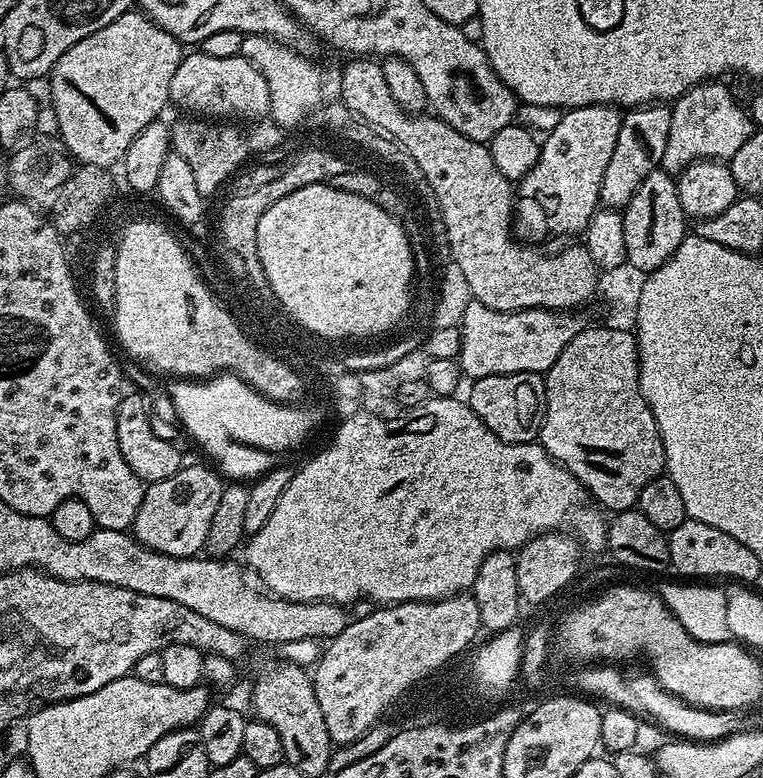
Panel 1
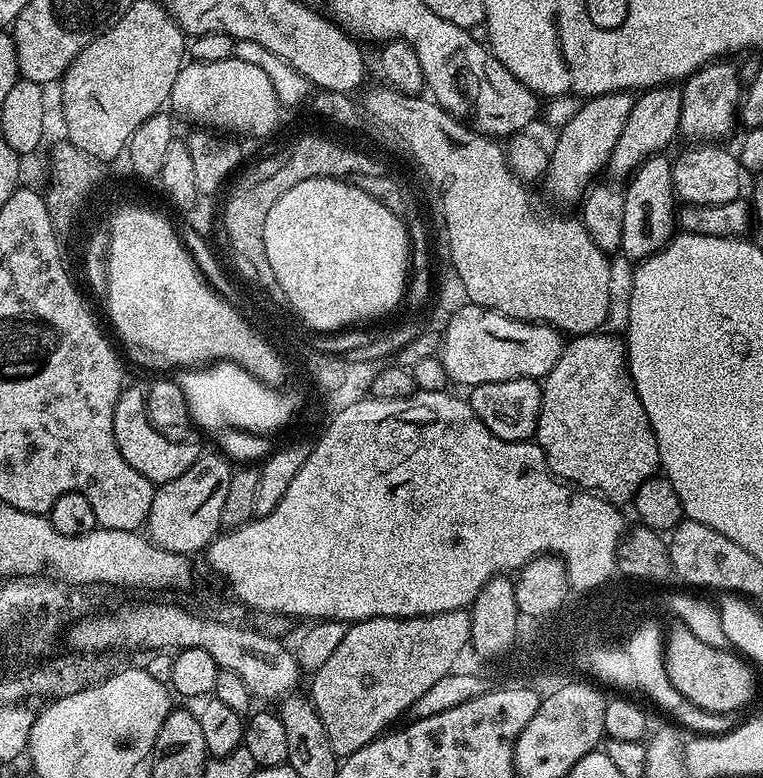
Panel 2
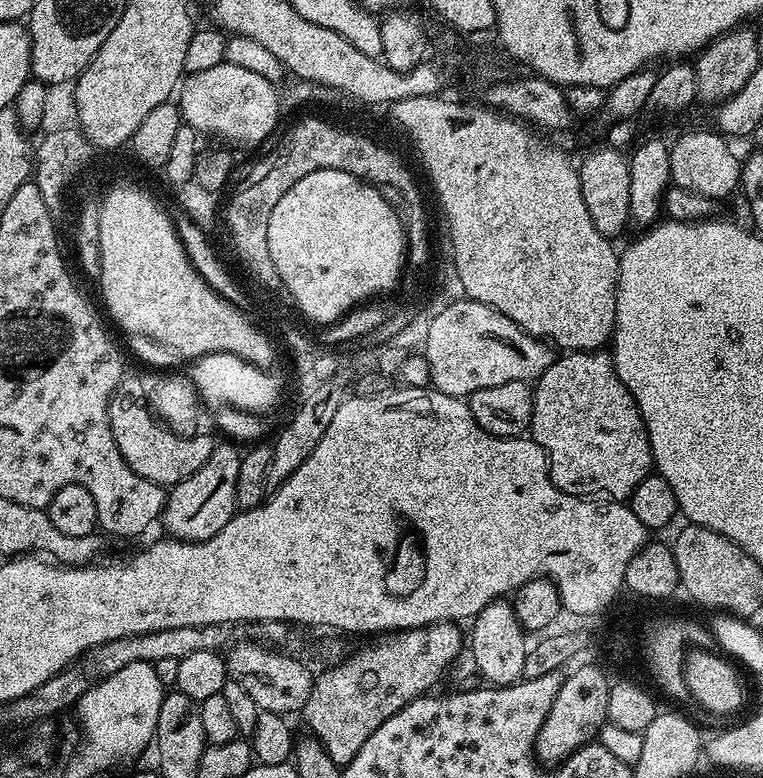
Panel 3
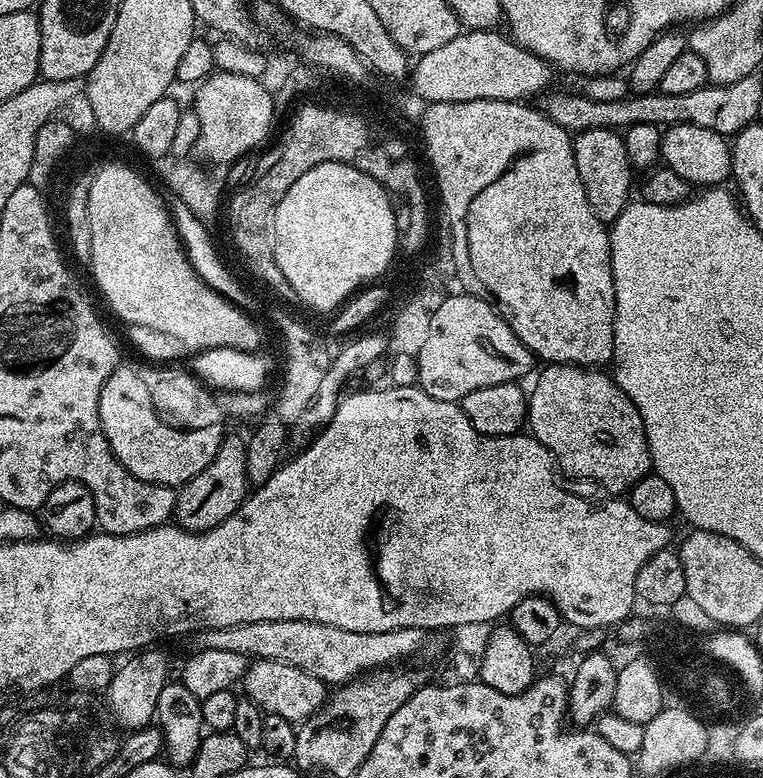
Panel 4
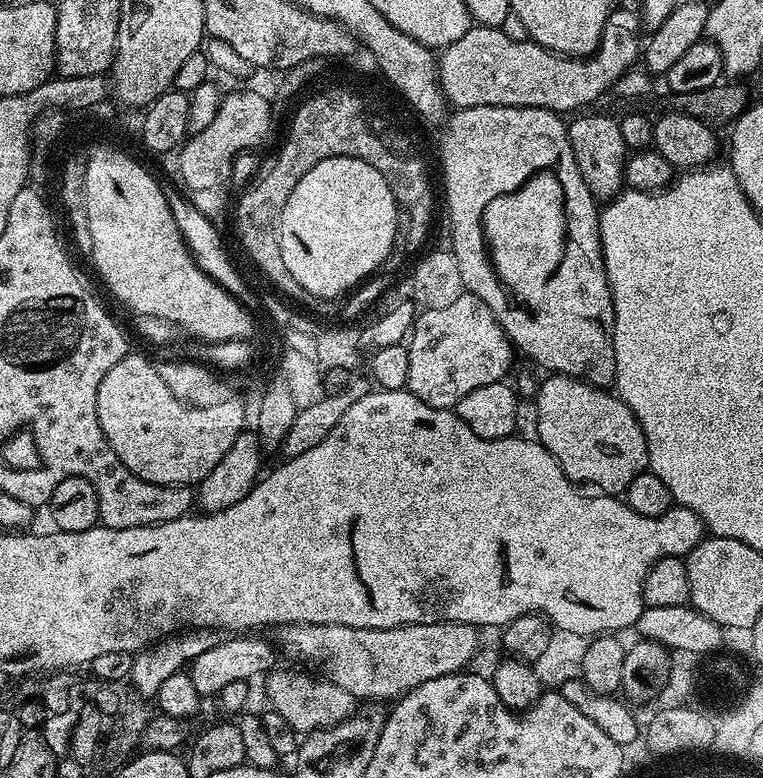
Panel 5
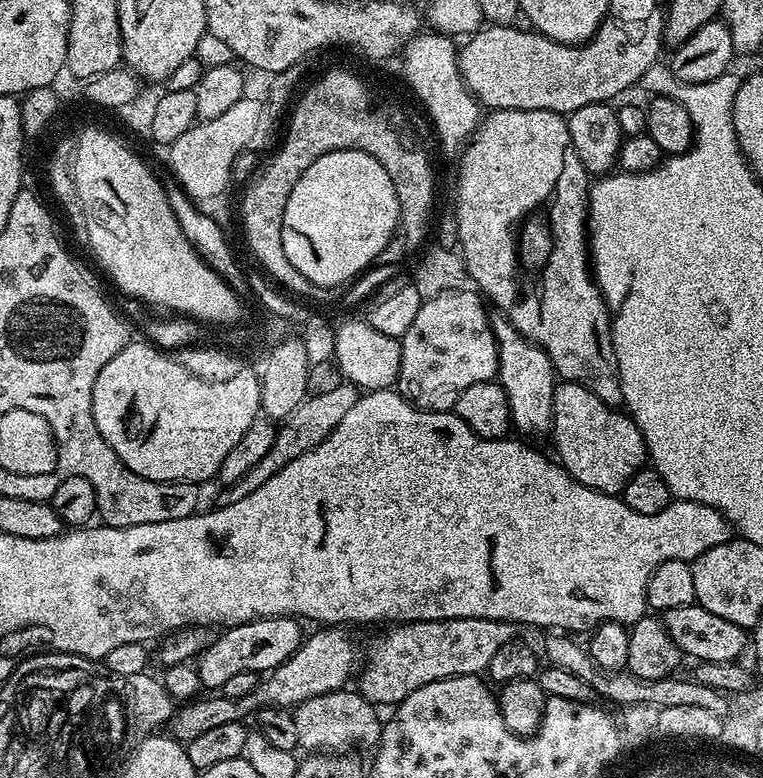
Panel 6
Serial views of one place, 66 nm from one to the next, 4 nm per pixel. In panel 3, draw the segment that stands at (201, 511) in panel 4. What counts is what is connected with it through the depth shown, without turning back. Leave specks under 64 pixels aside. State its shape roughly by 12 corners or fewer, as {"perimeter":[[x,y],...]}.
{"perimeter":[[217,443],[167,489],[174,540],[209,540],[238,511],[241,449]]}

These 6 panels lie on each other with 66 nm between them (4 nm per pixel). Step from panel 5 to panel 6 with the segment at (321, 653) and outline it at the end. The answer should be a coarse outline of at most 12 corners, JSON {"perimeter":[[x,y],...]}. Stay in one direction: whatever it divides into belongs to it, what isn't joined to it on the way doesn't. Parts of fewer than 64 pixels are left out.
{"perimeter":[[482,618],[392,626],[358,691],[401,704],[418,686],[475,676],[517,639]]}

